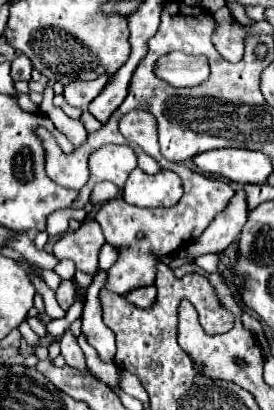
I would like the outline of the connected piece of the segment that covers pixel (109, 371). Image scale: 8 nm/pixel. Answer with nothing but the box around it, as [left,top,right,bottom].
[79,333,119,387]

